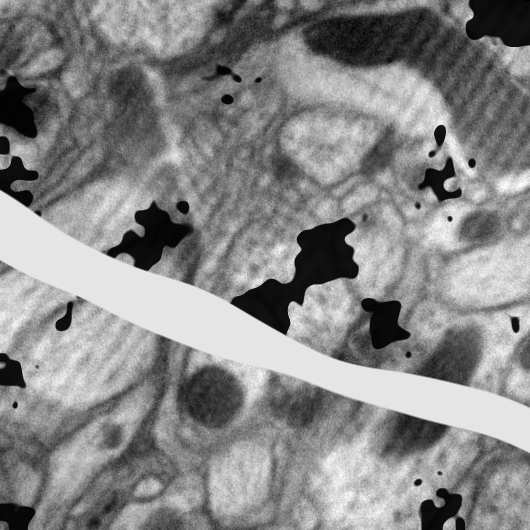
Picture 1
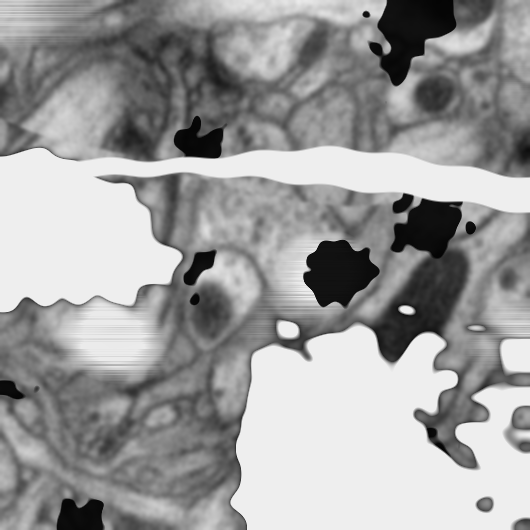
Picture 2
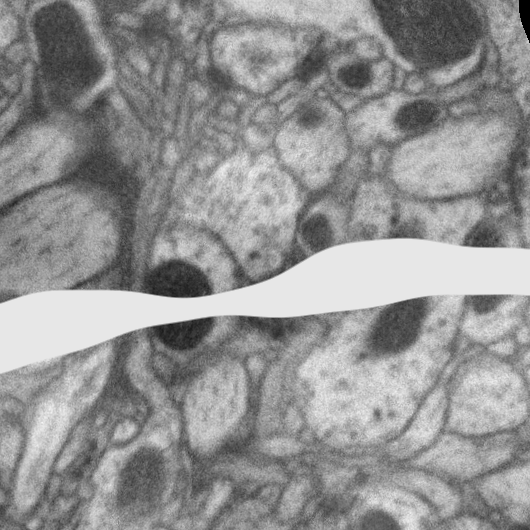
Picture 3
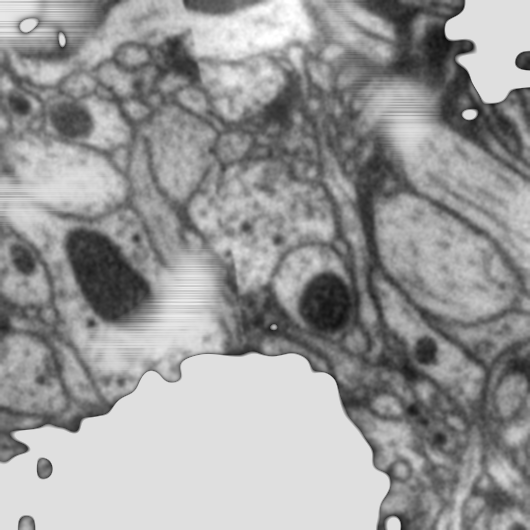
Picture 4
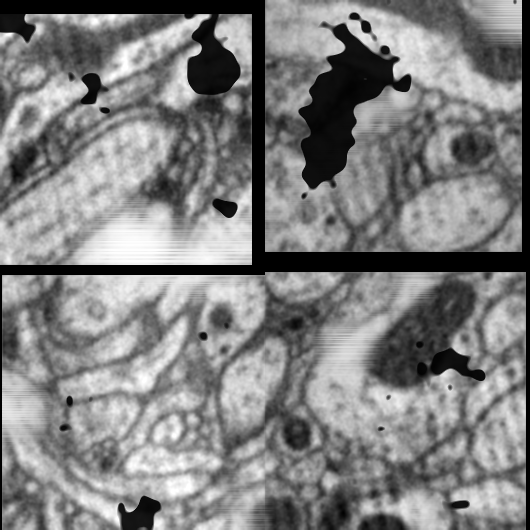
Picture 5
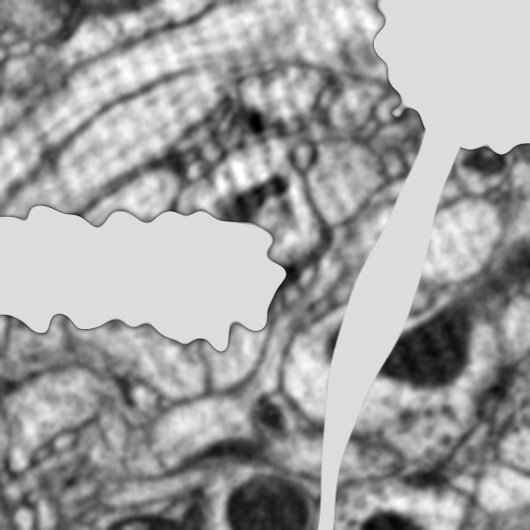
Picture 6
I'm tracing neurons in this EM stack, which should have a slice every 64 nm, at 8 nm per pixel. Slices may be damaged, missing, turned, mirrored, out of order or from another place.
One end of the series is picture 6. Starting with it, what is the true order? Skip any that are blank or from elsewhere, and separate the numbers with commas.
6, 5, 2, 4, 1, 3

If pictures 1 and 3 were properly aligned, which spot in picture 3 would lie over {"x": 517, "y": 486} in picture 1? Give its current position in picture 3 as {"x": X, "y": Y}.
{"x": 490, "y": 384}

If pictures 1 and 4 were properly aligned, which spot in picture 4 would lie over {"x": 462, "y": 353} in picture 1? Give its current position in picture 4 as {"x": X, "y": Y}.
{"x": 90, "y": 261}

